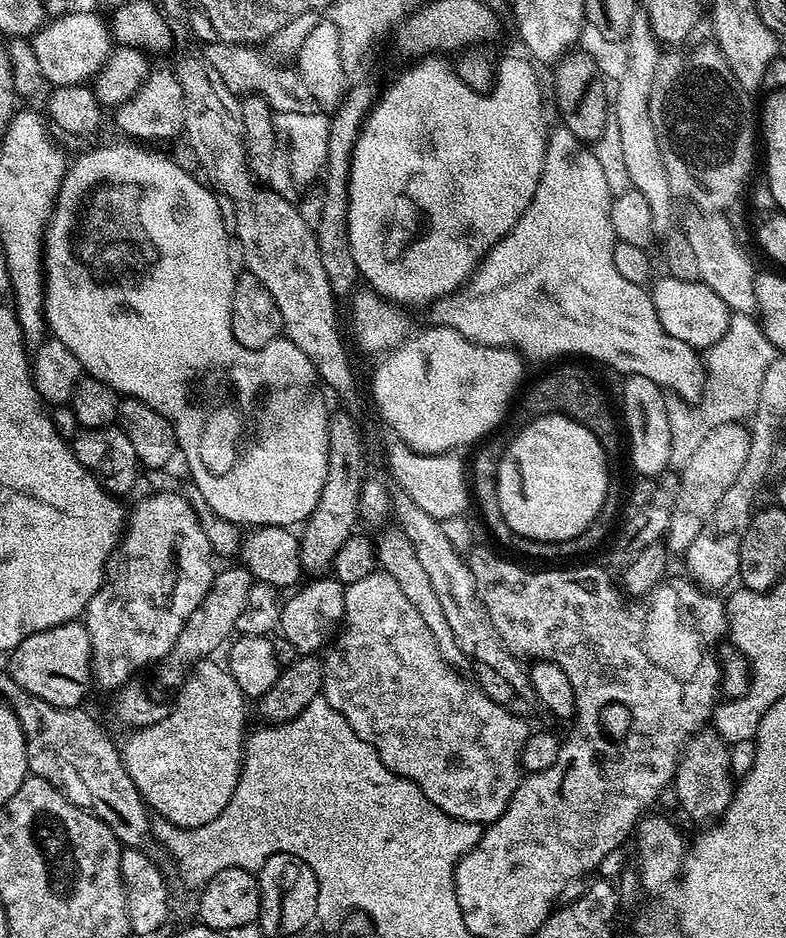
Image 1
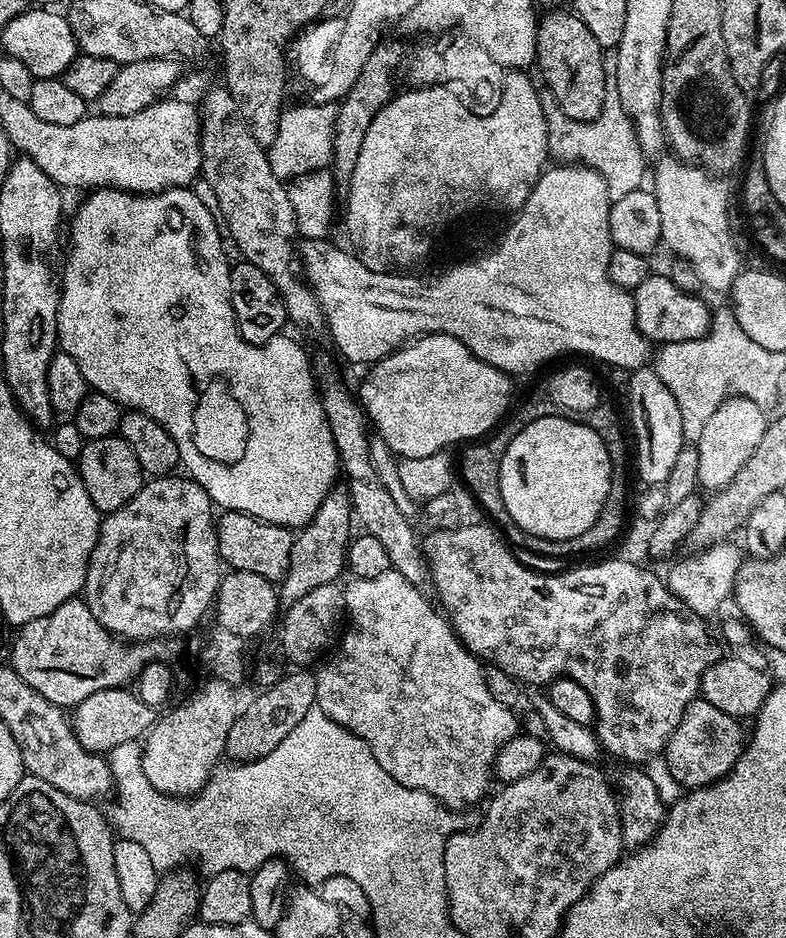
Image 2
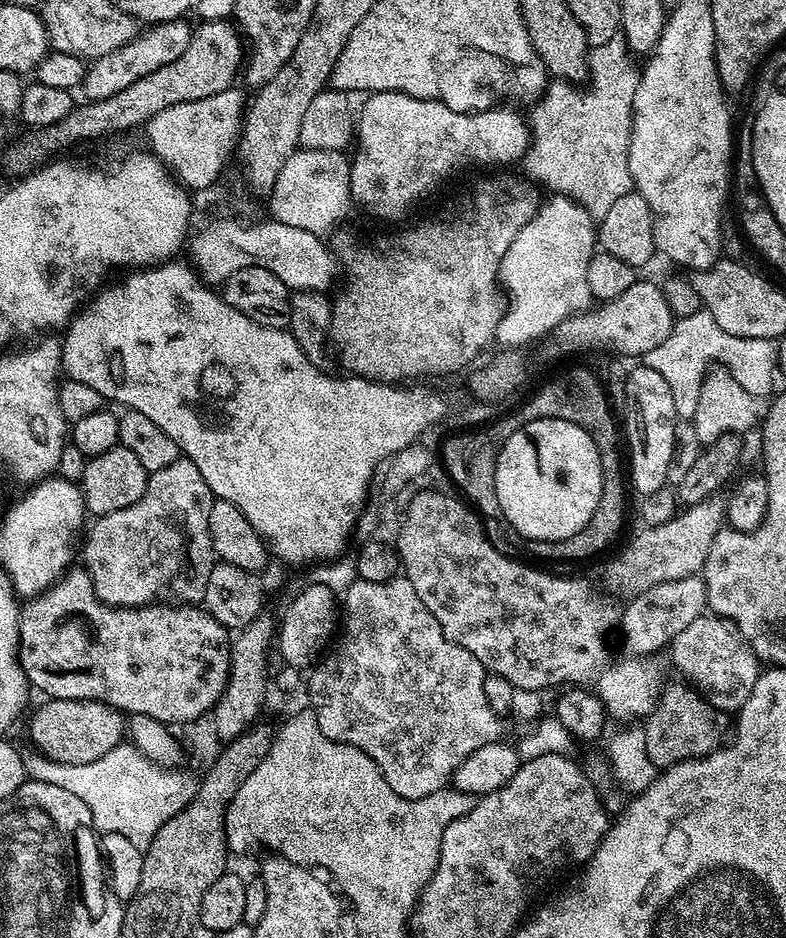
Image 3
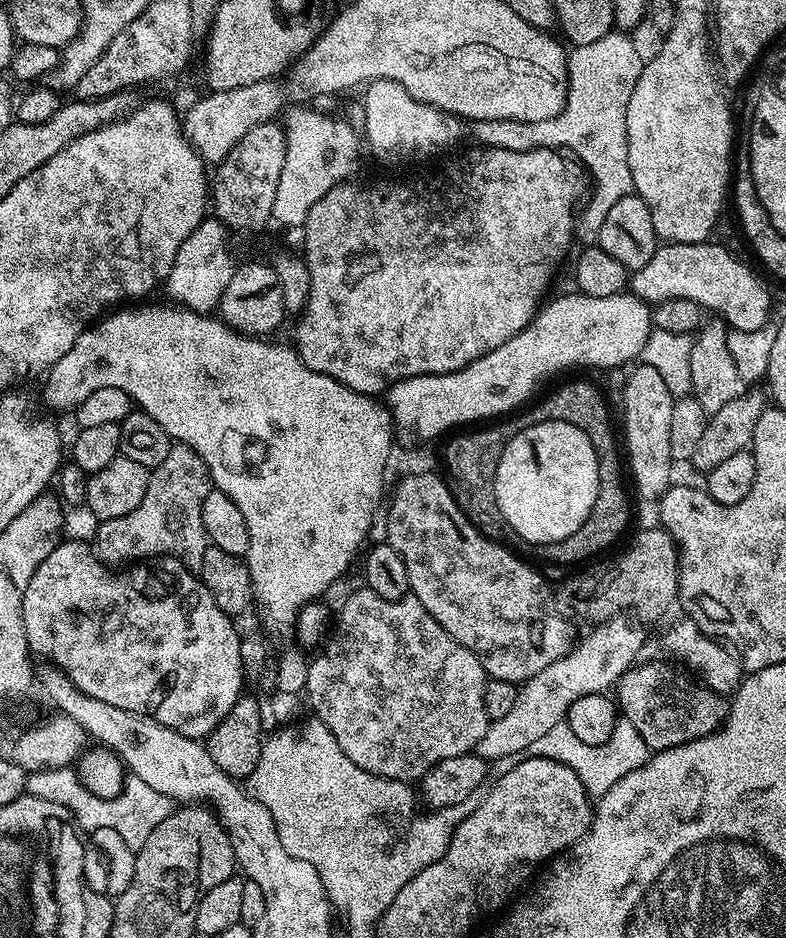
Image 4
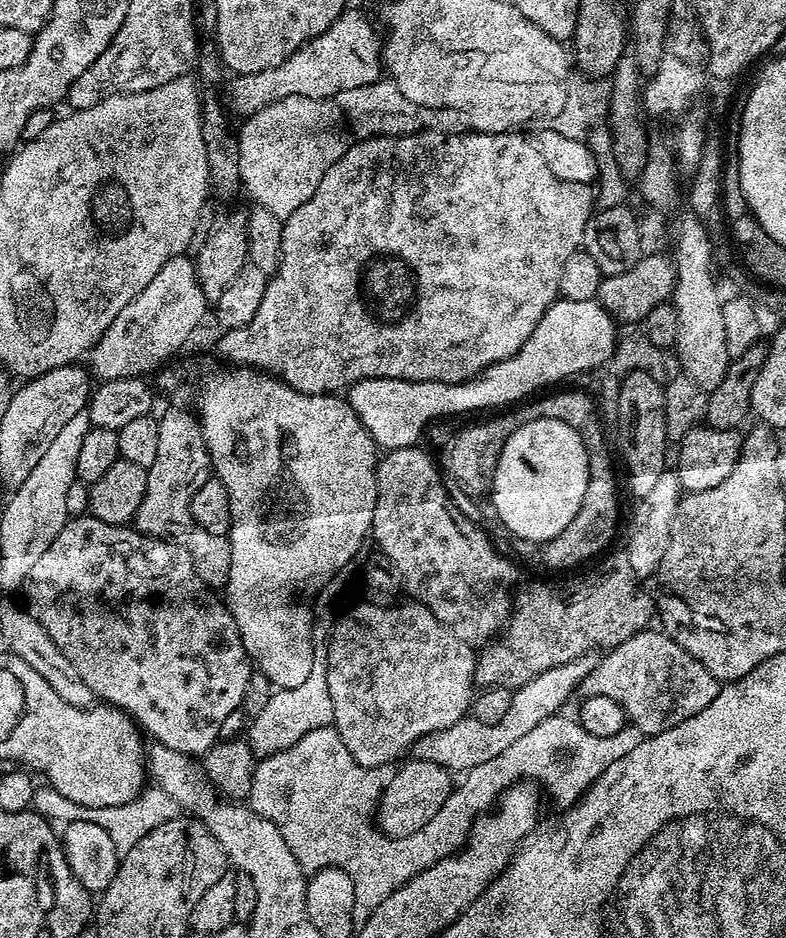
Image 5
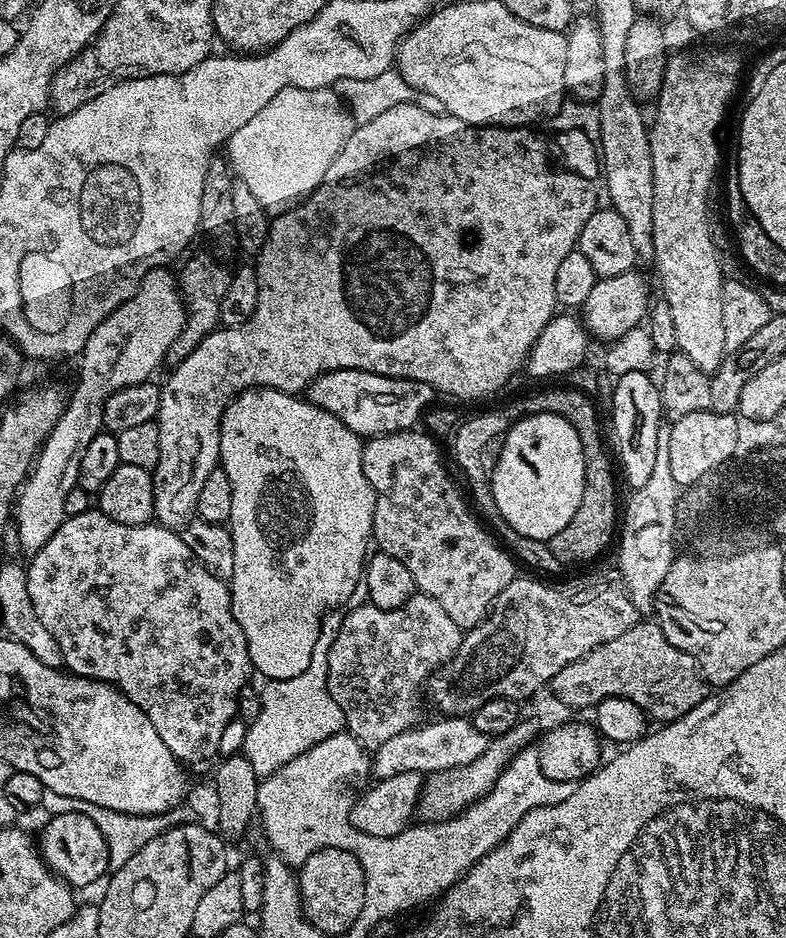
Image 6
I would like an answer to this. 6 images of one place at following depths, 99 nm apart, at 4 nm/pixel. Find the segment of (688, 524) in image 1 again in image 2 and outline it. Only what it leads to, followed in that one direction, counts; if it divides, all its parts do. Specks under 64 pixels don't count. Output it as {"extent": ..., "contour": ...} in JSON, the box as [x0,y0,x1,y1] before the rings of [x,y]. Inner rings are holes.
{"extent":[694,396,768,490],"contour":[[[730,396],[721,400],[714,414],[706,418],[706,424],[702,426],[700,435],[694,440],[694,447],[698,454],[697,478],[701,489],[719,490],[732,481],[734,474],[754,452],[754,446],[758,446],[758,441],[766,430],[768,420],[764,412],[765,409],[759,404],[741,396]]]}

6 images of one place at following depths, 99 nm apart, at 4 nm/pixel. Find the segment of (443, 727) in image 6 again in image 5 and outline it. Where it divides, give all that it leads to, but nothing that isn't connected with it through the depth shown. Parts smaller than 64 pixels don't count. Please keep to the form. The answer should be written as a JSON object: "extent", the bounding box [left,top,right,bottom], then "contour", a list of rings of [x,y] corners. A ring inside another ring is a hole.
{"extent":[413,655,595,772],"contour":[[[593,655],[580,656],[578,659],[551,667],[530,682],[513,691],[510,712],[499,722],[478,722],[471,716],[465,716],[454,726],[446,730],[431,732],[413,745],[413,755],[419,760],[432,761],[445,766],[452,772],[469,772],[479,765],[484,765],[491,758],[502,754],[507,747],[518,742],[519,738],[534,730],[535,726],[547,717],[555,715],[568,698],[579,689],[579,684],[592,672],[595,664]]]}

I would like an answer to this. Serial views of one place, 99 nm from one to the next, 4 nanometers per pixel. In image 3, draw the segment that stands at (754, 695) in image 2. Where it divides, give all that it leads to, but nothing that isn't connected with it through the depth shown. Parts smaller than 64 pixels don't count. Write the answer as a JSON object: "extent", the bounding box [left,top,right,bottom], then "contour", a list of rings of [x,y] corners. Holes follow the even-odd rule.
{"extent":[668,614,760,714],"contour":[[[703,614],[680,631],[671,641],[668,653],[677,670],[686,676],[684,678],[704,696],[708,704],[725,714],[735,713],[745,704],[760,673],[760,662],[744,643],[737,627],[729,619],[715,614]]]}

